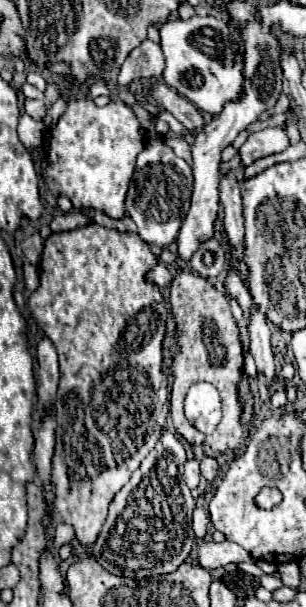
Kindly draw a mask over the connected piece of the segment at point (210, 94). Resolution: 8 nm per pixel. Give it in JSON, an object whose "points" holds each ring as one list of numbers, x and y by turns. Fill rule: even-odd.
{"points":[[193,16,189,20,167,20,161,28,161,48,165,52,167,86,175,88,181,96,191,100,201,112,217,116,223,104,239,98,243,86,243,44,227,22,215,16],[205,28,213,28,215,34,205,34]]}

